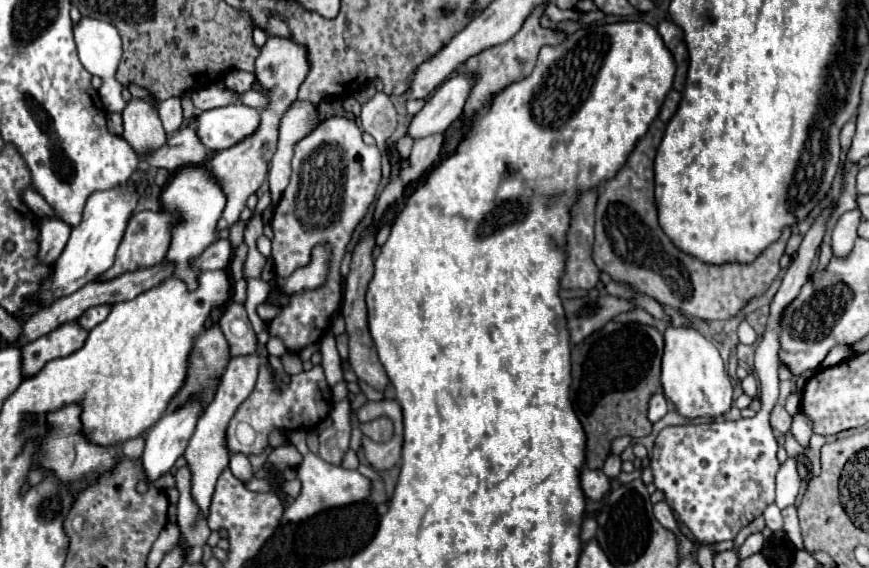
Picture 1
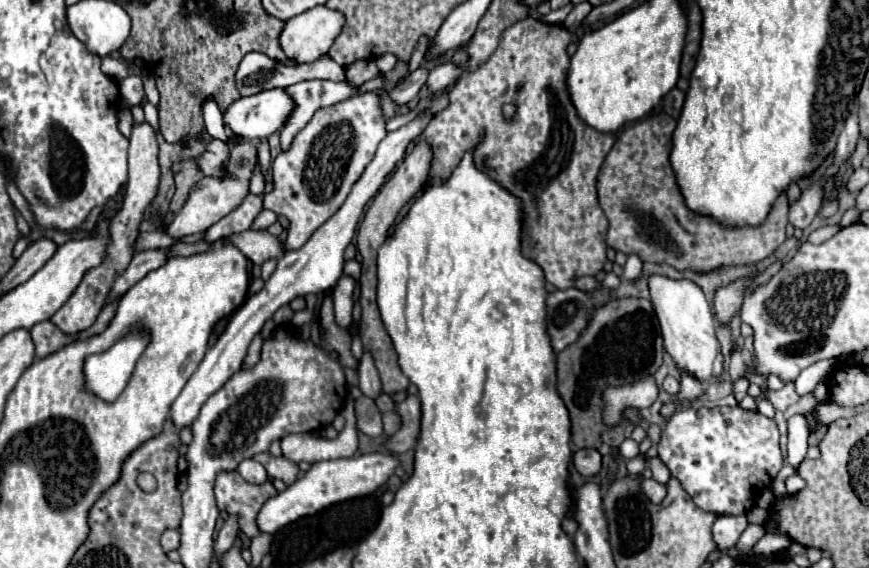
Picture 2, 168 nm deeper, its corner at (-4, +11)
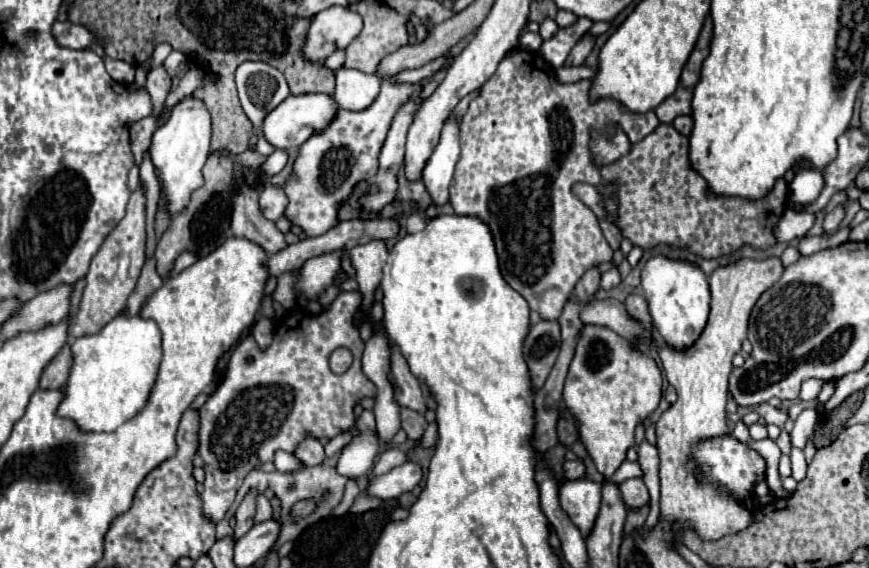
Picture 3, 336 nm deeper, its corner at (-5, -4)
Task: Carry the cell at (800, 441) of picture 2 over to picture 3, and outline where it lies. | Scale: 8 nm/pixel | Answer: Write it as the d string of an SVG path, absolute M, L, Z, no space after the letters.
M814 407L804 409L804 411L798 415L796 425L794 425L792 433L790 433L790 441L792 441L794 447L804 449L808 437L812 437L812 433L814 433L814 425L816 425L816 421L818 421L818 411L816 411Z

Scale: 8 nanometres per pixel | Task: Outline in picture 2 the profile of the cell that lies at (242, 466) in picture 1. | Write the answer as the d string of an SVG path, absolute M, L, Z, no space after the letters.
M251 458L243 460L243 462L237 466L237 472L239 472L247 482L251 482L251 484L263 484L263 482L267 480L265 468L263 468L259 462L251 460Z

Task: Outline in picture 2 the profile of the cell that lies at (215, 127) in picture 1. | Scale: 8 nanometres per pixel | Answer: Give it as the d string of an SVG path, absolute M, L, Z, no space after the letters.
M283 88L235 100L223 112L225 126L239 138L267 138L277 132L293 110L293 100Z

